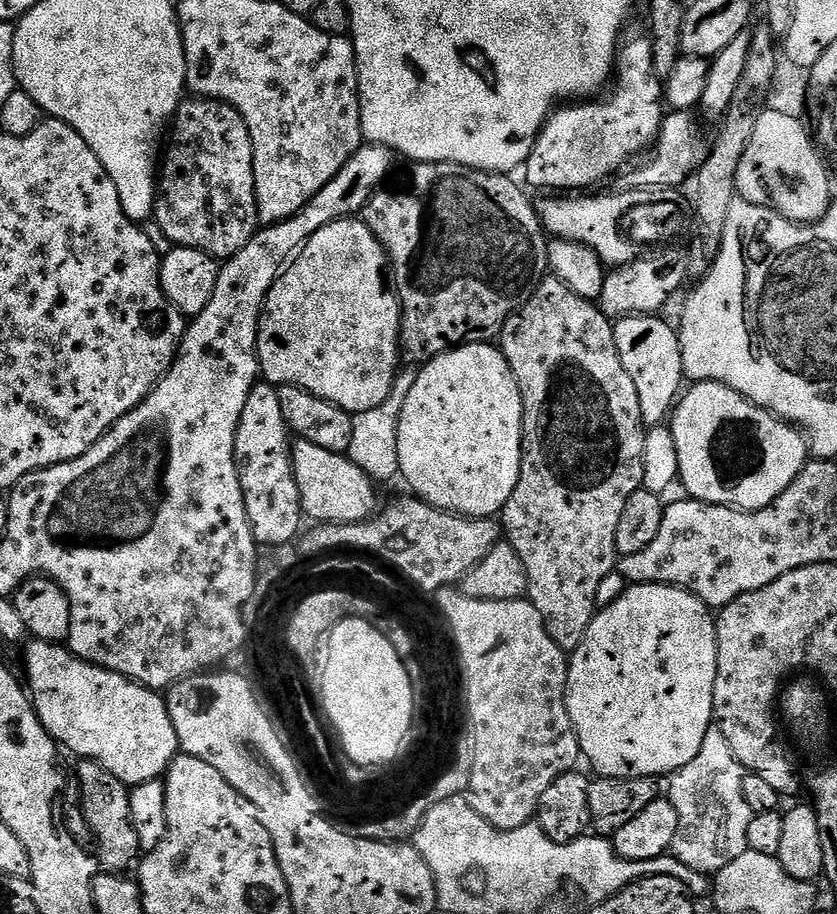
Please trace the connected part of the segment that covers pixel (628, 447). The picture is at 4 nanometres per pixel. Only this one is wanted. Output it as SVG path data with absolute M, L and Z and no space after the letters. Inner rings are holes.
M545 278L540 281L534 294L519 310L504 323L504 329L498 337L500 353L506 358L514 378L518 382L518 390L522 394L522 410L524 411L524 437L520 447L520 477L518 486L514 486L514 494L506 502L502 513L502 532L507 543L518 550L518 558L522 558L522 566L526 566L528 579L528 599L538 610L544 623L546 634L558 642L565 654L576 651L576 647L586 638L586 630L598 611L596 595L598 586L606 574L617 571L618 553L616 550L616 535L618 521L622 518L622 510L626 510L626 502L630 502L630 494L634 494L644 483L644 438L646 425L642 418L642 406L638 406L638 390L626 374L626 366L622 366L622 358L618 358L618 346L614 342L614 324L609 317L600 311L593 301L578 298L574 290L555 278Z

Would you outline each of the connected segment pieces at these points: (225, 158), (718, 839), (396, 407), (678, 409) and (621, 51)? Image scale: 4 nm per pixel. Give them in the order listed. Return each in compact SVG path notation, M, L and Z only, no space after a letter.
M181 100L170 121L170 135L162 152L156 182L156 205L152 214L154 222L162 226L173 246L202 250L220 262L238 254L238 250L242 250L242 246L246 246L250 238L256 235L258 206L254 186L254 150L250 142L250 130L234 106L223 104L221 100Z
M714 726L708 729L706 738L702 738L702 750L686 762L679 772L671 777L672 785L667 785L666 796L672 805L678 810L678 830L670 849L671 855L676 855L688 868L697 868L700 872L715 874L721 872L734 858L742 858L744 852L749 851L748 835L750 834L750 822L754 813L750 810L750 802L746 800L744 793L745 770L734 758L734 750L722 738L722 730Z
M407 363L396 374L394 386L381 406L371 410L357 412L353 415L354 429L353 441L350 450L346 453L348 458L355 462L375 483L382 484L399 475L400 463L398 462L397 430L401 418L402 407L405 406L406 397L410 394L411 387L418 380L419 365Z
M702 380L693 383L691 387L692 389L689 392L687 389L679 397L678 403L670 416L674 446L678 450L678 470L680 471L678 480L681 485L684 483L684 488L688 491L685 493L691 499L701 500L707 504L721 504L727 508L738 508L742 512L757 512L759 508L770 506L770 502L774 502L774 498L778 498L778 494L782 494L782 490L786 490L786 486L790 486L790 482L794 482L794 478L798 478L798 474L810 459L810 445L805 433L801 429L781 420L779 416L773 416L768 409L751 404L745 396L738 394L734 390L730 390L730 386L719 384L713 380Z
M641 34L633 40L627 40L619 45L610 91L587 102L572 102L567 106L557 107L544 123L539 138L530 150L528 161L522 165L522 173L524 172L525 178L528 179L529 189L552 188L548 190L561 190L566 194L595 189L592 188L595 184L610 179L612 175L613 179L625 165L635 161L655 145L666 115L666 88L658 78L658 74L654 74L651 39Z

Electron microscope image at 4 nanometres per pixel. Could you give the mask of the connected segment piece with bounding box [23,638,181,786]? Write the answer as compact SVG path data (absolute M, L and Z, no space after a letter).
M32 638L24 650L24 672L28 675L26 688L32 709L61 749L69 748L80 760L97 760L110 770L110 774L114 774L114 778L129 786L163 777L181 746L178 734L174 734L174 722L170 722L168 701L159 691L143 688L122 674L94 666L78 658L60 642Z

